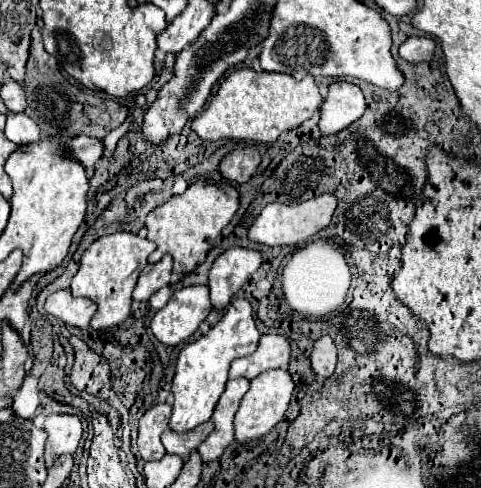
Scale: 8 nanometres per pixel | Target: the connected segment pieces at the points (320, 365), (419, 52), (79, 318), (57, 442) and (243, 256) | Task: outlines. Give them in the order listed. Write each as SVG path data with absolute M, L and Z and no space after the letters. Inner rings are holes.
M321 336L311 352L311 368L317 376L329 378L337 364L337 348L329 336Z
M411 36L399 46L399 58L419 64L419 62L429 62L435 52L435 42L425 36Z
M57 290L45 300L45 310L69 326L87 328L97 306L87 298L71 296L69 290Z
M51 414L47 416L43 430L47 432L45 440L45 466L51 468L55 458L61 454L73 454L79 446L83 426L77 416L71 414Z
M233 246L225 250L209 270L209 290L211 290L211 304L217 310L223 310L245 280L259 270L261 254L251 248Z

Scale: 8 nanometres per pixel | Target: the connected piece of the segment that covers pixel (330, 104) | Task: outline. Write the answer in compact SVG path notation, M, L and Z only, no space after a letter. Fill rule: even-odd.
M333 82L329 84L327 96L321 104L319 130L329 136L337 134L343 128L351 126L365 112L365 98L359 86L351 82Z

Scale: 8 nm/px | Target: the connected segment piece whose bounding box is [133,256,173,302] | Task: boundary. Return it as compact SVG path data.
M163 256L161 262L145 266L145 270L141 272L137 286L133 290L133 300L147 302L151 298L151 294L155 294L163 286L167 286L169 278L171 278L171 266L173 266L171 256Z

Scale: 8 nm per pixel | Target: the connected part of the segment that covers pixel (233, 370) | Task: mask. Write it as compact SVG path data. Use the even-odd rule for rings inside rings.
M265 334L259 340L259 346L253 354L243 356L231 362L229 378L247 378L253 380L261 372L281 368L287 370L289 364L289 340L281 334Z

